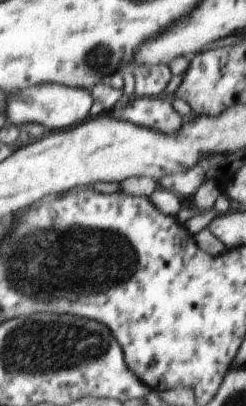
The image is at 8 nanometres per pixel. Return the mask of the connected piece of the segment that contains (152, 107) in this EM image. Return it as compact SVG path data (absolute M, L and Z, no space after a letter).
M133 96L125 98L114 108L109 111L114 118L132 120L132 124L156 130L160 134L176 134L182 130L182 117L174 110L171 102L164 98Z

